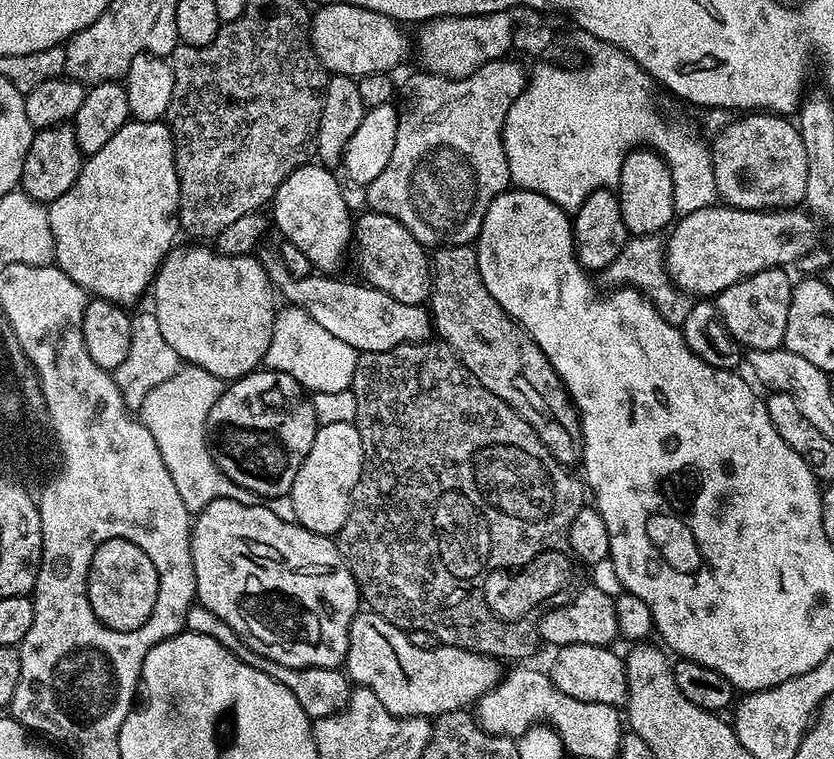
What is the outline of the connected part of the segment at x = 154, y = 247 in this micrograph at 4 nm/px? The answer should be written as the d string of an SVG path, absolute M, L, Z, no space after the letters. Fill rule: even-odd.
M129 119L128 123L122 126L122 130L118 130L118 134L114 134L114 138L110 138L110 142L106 142L106 146L102 146L102 150L98 150L81 163L80 173L74 186L70 186L70 190L66 190L66 194L62 194L62 198L53 200L51 204L47 205L50 230L54 234L54 250L56 251L54 263L57 268L62 269L74 282L78 282L78 286L85 288L93 297L108 300L111 304L129 306L128 304L134 303L147 288L149 291L153 287L156 273L160 271L161 262L166 259L177 243L176 236L178 237L180 232L179 205L180 191L178 190L178 174L174 162L172 131L168 129L164 120Z

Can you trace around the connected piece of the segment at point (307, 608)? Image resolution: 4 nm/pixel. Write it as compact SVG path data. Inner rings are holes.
M218 498L207 504L202 511L195 513L190 527L196 600L202 606L206 606L206 610L210 610L210 614L218 614L218 618L222 618L222 622L226 622L226 626L230 626L234 630L234 634L238 634L238 638L242 638L242 642L246 642L246 646L250 646L250 650L254 650L274 662L282 662L282 666L294 666L295 668L340 668L347 661L350 622L356 617L356 613L361 611L362 597L354 574L350 574L333 537L314 534L296 523L295 520L282 522L282 518L278 518L278 514L274 514L274 510L270 510L263 503L257 502L254 506L242 506L242 502L234 502L230 498Z

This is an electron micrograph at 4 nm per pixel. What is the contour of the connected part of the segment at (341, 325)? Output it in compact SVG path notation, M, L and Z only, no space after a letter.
M276 250L262 256L262 263L273 289L281 297L284 295L289 305L306 310L306 314L310 314L318 326L334 334L334 338L346 342L346 346L354 346L357 353L381 352L403 344L423 344L433 335L432 317L424 304L398 302L398 298L390 298L390 294L382 290L369 288L355 279L336 280L340 278L332 274L295 276L286 270Z

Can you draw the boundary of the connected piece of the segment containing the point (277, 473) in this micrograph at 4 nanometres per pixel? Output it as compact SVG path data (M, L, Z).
M257 370L248 372L239 380L233 380L225 387L224 392L214 402L214 410L206 418L206 450L214 458L214 462L238 486L250 490L257 498L270 496L287 496L292 491L294 474L298 474L298 466L310 454L310 446L314 446L318 419L316 408L312 405L313 397L290 374Z

